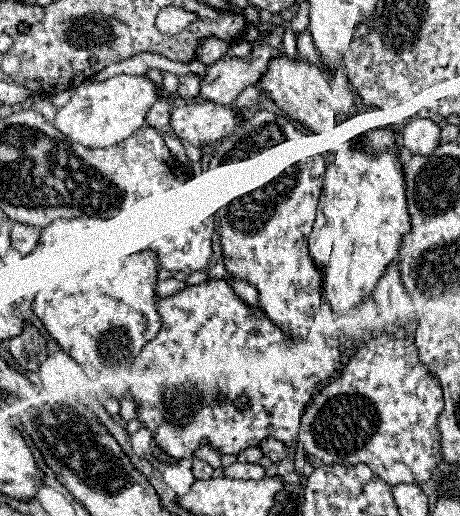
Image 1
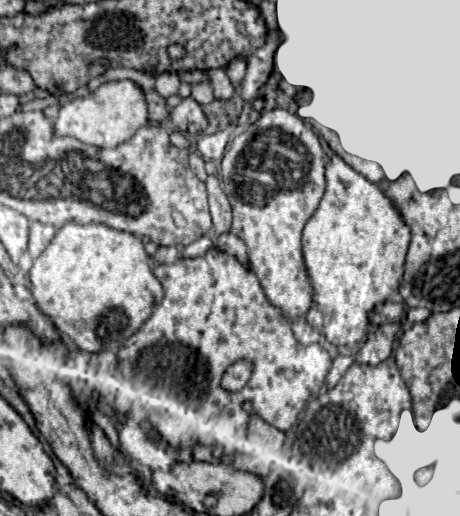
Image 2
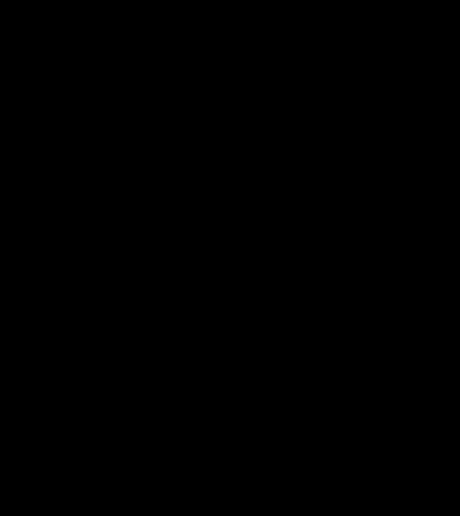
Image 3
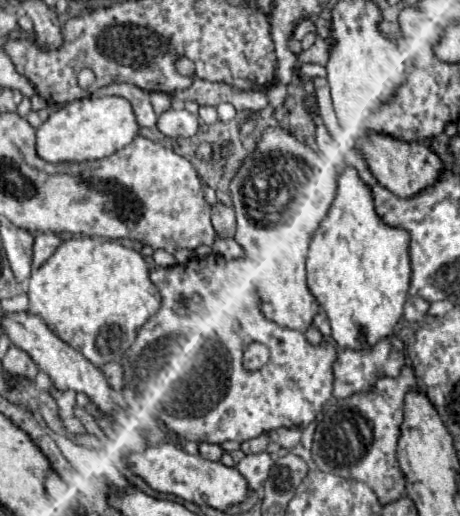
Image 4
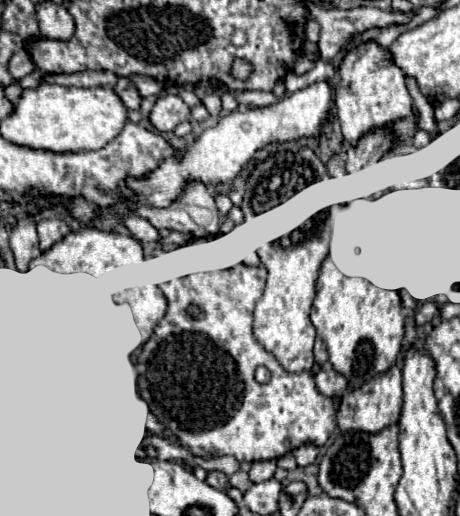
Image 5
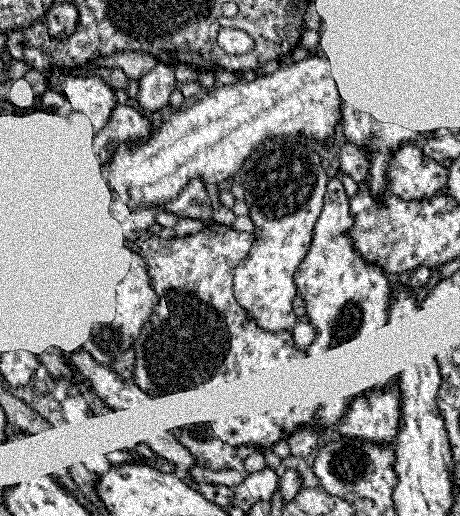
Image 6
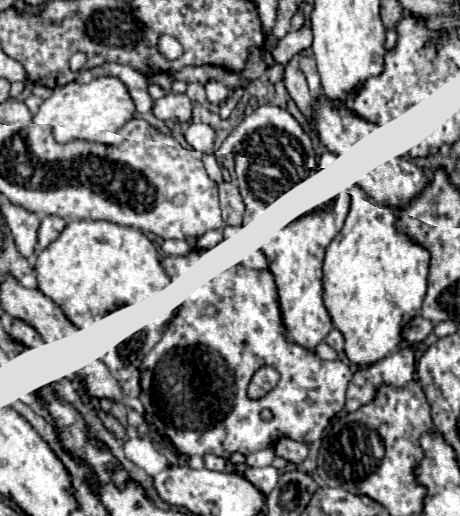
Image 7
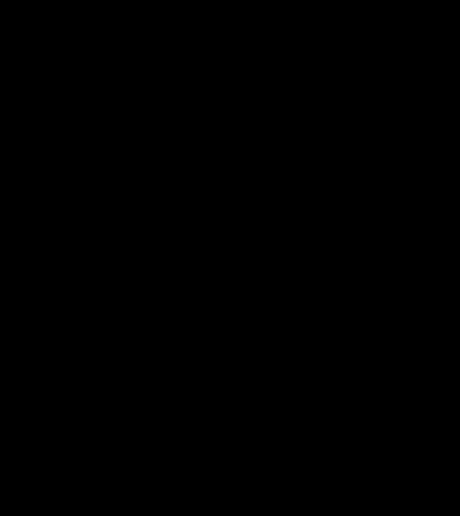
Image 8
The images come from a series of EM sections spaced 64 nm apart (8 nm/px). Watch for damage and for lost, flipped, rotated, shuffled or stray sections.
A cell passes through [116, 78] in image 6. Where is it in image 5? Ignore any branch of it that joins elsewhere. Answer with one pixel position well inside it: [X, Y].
[130, 96]

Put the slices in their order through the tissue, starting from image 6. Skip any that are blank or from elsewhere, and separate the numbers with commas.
6, 5, 4, 7, 2, 1

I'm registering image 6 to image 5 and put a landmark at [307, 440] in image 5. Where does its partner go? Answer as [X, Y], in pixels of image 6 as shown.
[301, 430]

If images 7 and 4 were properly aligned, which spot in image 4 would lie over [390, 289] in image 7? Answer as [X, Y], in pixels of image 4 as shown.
[378, 268]

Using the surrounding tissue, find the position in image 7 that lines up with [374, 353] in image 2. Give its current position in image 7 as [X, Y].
[395, 368]

